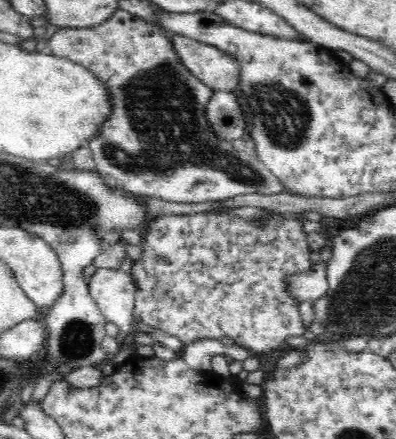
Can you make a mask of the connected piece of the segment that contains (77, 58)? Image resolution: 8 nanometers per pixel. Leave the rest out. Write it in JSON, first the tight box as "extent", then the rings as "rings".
{"extent":[46,7,282,202],"rings":[[[119,7],[110,18],[104,20],[103,23],[94,24],[92,27],[86,28],[64,28],[57,33],[54,33],[51,38],[46,39],[47,47],[50,53],[59,57],[74,61],[76,64],[84,65],[84,68],[90,69],[96,79],[100,79],[101,84],[108,88],[109,100],[112,100],[112,120],[108,120],[108,124],[104,124],[100,136],[96,136],[96,140],[92,140],[89,151],[91,156],[94,156],[96,161],[95,170],[104,176],[108,176],[110,180],[118,187],[130,190],[133,194],[140,196],[154,196],[154,198],[162,198],[162,200],[170,200],[170,202],[218,202],[224,201],[227,198],[234,198],[239,194],[278,194],[282,192],[282,183],[270,172],[270,170],[252,170],[258,168],[258,164],[254,162],[256,159],[253,154],[246,154],[236,151],[232,141],[222,140],[216,135],[216,131],[212,129],[210,121],[208,121],[208,102],[214,96],[214,90],[205,86],[199,78],[196,78],[190,71],[180,62],[179,56],[173,50],[171,37],[168,37],[167,32],[156,25],[156,23],[147,22],[140,19],[140,16],[132,15],[130,10]]]}

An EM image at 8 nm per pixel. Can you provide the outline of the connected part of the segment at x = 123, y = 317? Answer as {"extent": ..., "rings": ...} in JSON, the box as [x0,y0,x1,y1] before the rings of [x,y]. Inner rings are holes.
{"extent":[87,268,136,346],"rings":[[[99,268],[89,279],[87,286],[89,286],[89,296],[103,314],[103,318],[119,326],[120,334],[117,341],[122,346],[131,337],[131,329],[134,326],[132,311],[135,307],[136,287],[133,286],[132,277],[121,269]]]}

